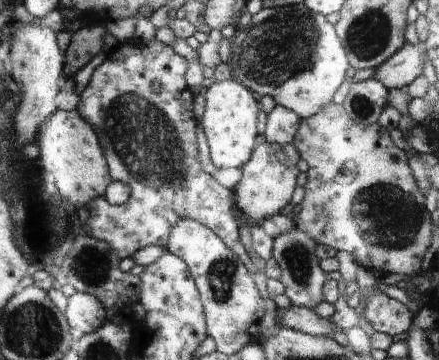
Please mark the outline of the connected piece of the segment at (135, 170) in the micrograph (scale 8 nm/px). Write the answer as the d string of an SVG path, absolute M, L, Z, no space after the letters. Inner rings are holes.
M158 39L150 43L142 41L130 41L128 45L118 45L116 53L108 53L106 61L94 71L86 91L80 95L82 101L78 105L78 111L84 115L86 121L90 121L98 137L102 139L102 147L106 149L106 159L110 163L110 173L114 181L126 181L132 189L132 197L124 205L112 205L106 197L96 199L86 209L90 211L88 219L88 231L92 237L100 241L108 241L114 251L122 259L130 257L134 259L136 253L148 245L168 245L170 235L180 219L196 219L210 229L214 229L226 245L242 257L242 261L250 267L250 273L254 275L258 269L252 263L252 257L246 255L246 249L240 241L238 233L238 219L236 219L236 191L222 187L214 175L208 175L198 159L198 123L194 117L194 93L190 91L190 83L186 81L188 71L188 59L176 53L174 47L168 47L160 43ZM152 83L158 83L162 91L152 91Z

